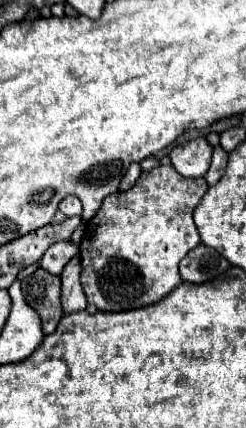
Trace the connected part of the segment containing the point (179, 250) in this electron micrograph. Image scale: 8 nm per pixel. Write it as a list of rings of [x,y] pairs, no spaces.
[[[159,165],[151,171],[143,171],[129,191],[117,191],[105,197],[97,215],[87,221],[79,245],[81,287],[87,301],[101,311],[129,311],[167,297],[183,281],[179,275],[181,259],[201,243],[199,231],[193,223],[193,209],[199,205],[207,189],[209,185],[203,177],[187,179],[179,175],[173,165]]]

